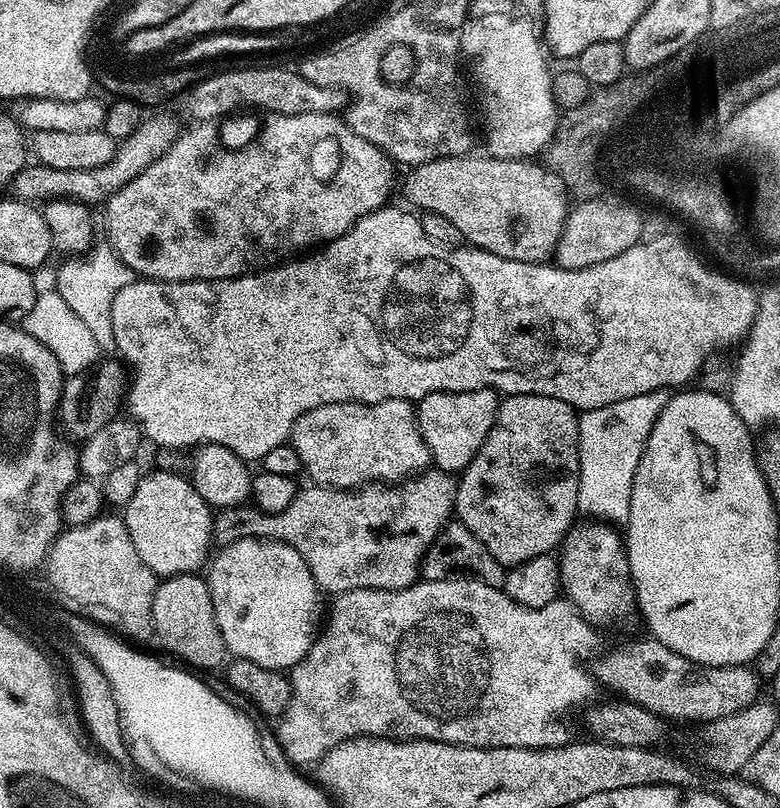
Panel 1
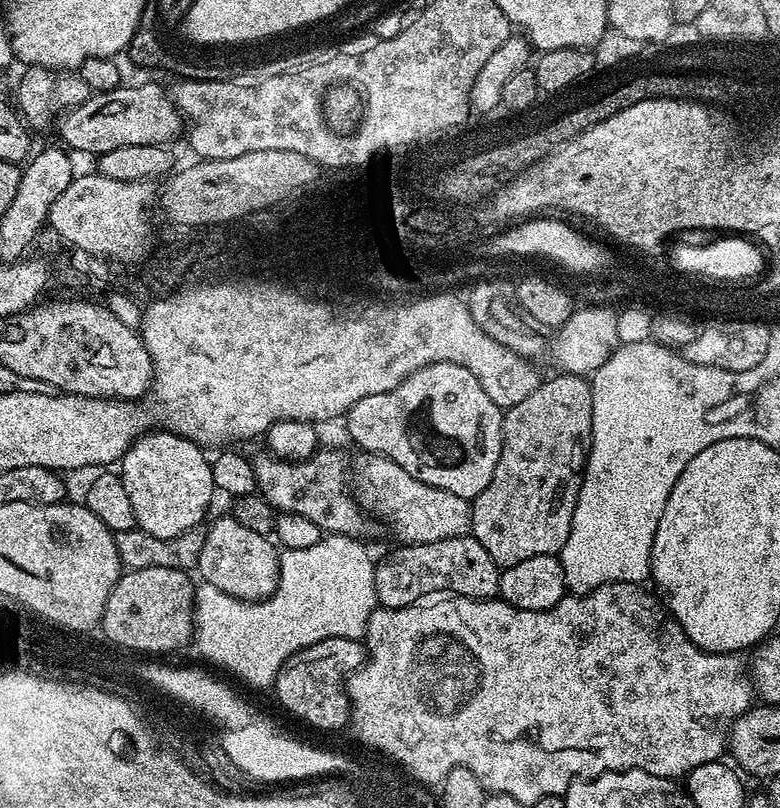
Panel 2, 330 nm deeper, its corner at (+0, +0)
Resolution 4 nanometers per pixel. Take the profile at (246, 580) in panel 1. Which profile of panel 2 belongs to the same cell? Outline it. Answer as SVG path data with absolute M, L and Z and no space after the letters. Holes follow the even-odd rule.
M226 514L226 516L218 517L212 525L207 525L200 551L199 572L201 576L199 579L203 583L218 586L218 590L222 590L234 598L239 600L266 600L276 593L278 586L278 578L280 577L278 548L269 537L246 529L245 526L236 521L232 514Z

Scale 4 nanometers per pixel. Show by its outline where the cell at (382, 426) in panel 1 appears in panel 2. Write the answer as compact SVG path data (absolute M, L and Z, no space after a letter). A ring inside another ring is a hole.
M360 454L354 460L354 492L373 517L388 520L401 545L442 542L442 538L462 538L472 531L469 501L458 498L458 494L450 494L450 490L438 490L438 486L418 482L414 474L406 474L398 462L385 456Z

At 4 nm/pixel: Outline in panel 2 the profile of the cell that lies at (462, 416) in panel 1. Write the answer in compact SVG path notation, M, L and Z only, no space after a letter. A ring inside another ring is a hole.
M454 362L428 364L407 376L401 384L394 386L394 390L386 390L386 394L370 394L370 398L354 402L346 414L347 420L348 436L360 450L390 458L398 462L406 474L414 474L418 482L438 486L438 490L450 490L450 494L458 494L458 498L469 502L490 486L494 466L498 466L502 454L504 412L501 405L494 403L490 394L482 390L478 378L474 378L466 366Z

